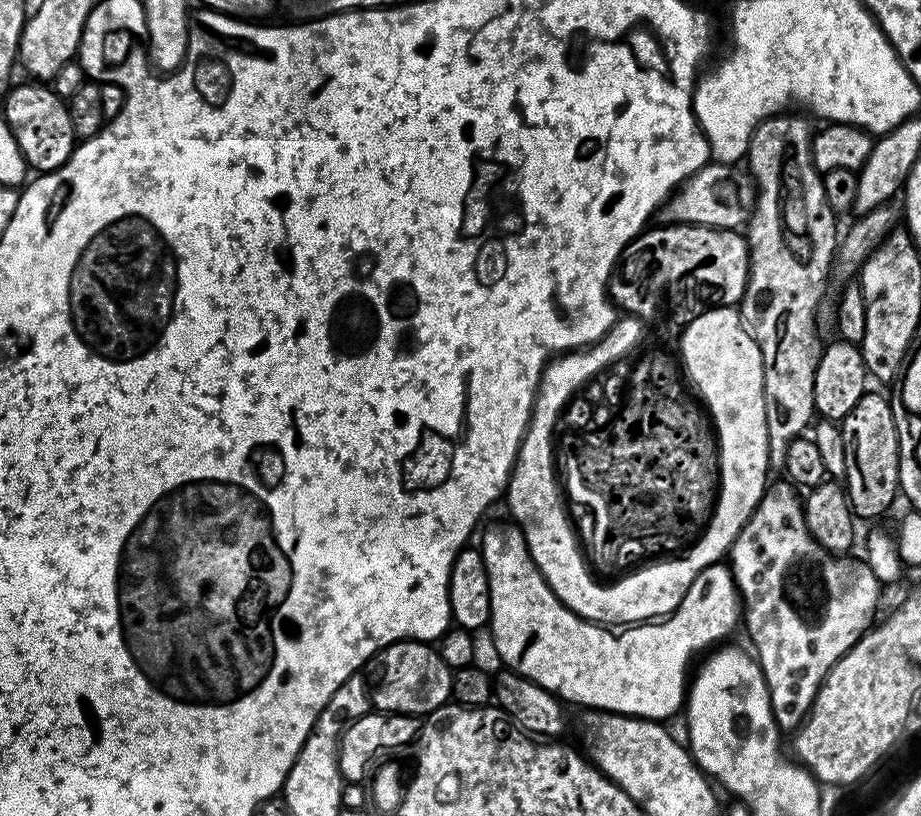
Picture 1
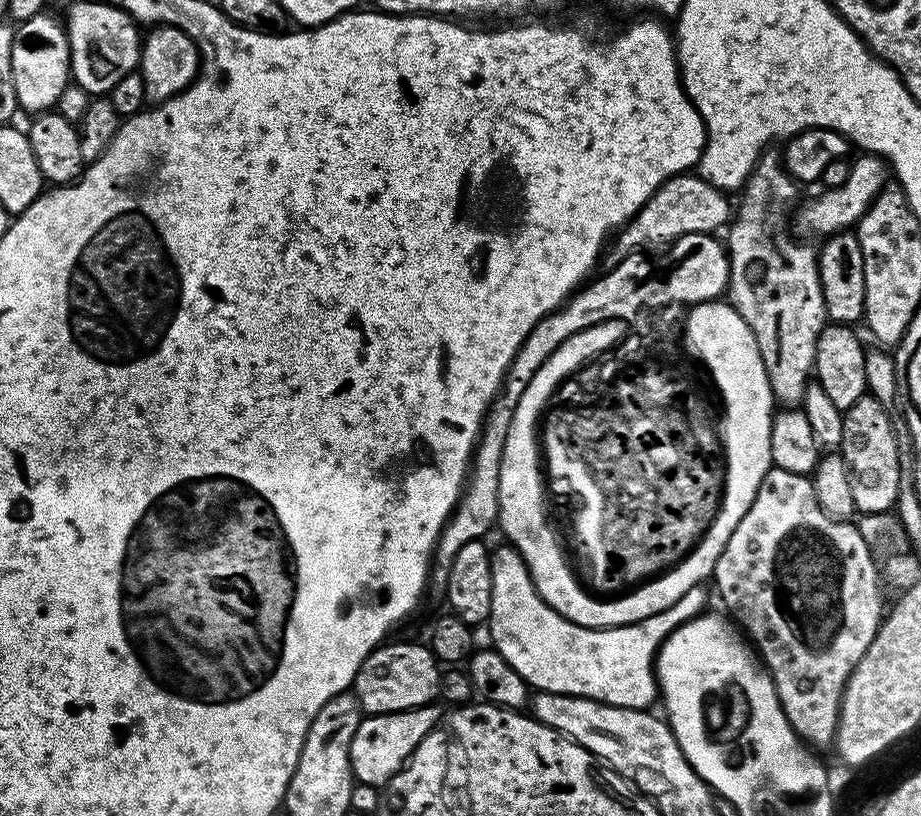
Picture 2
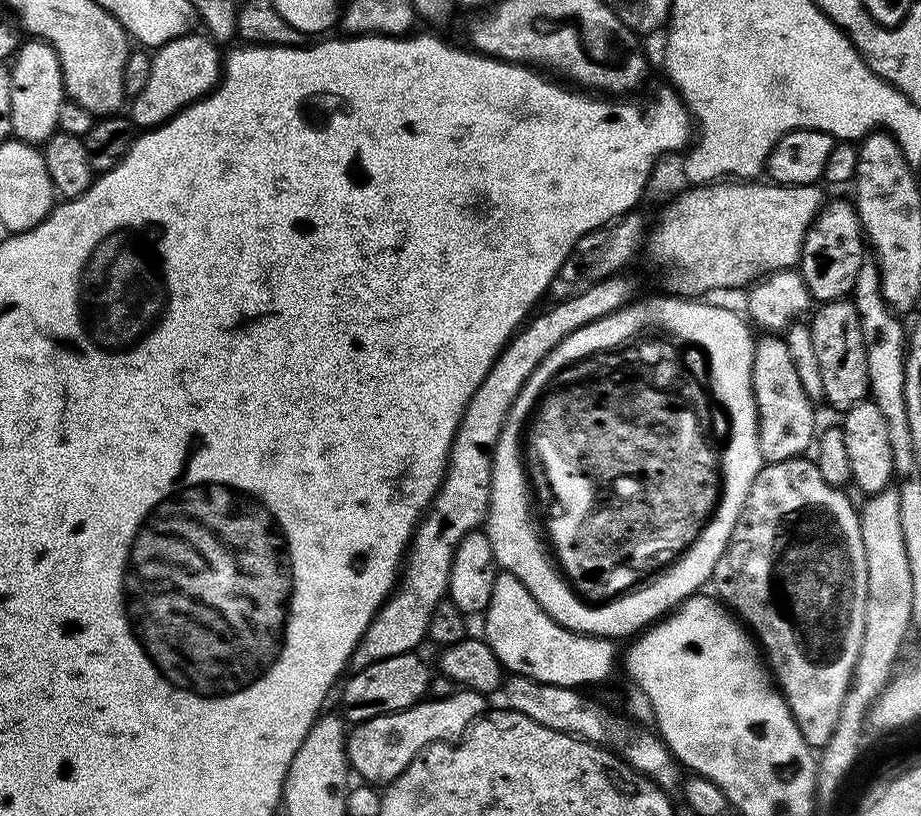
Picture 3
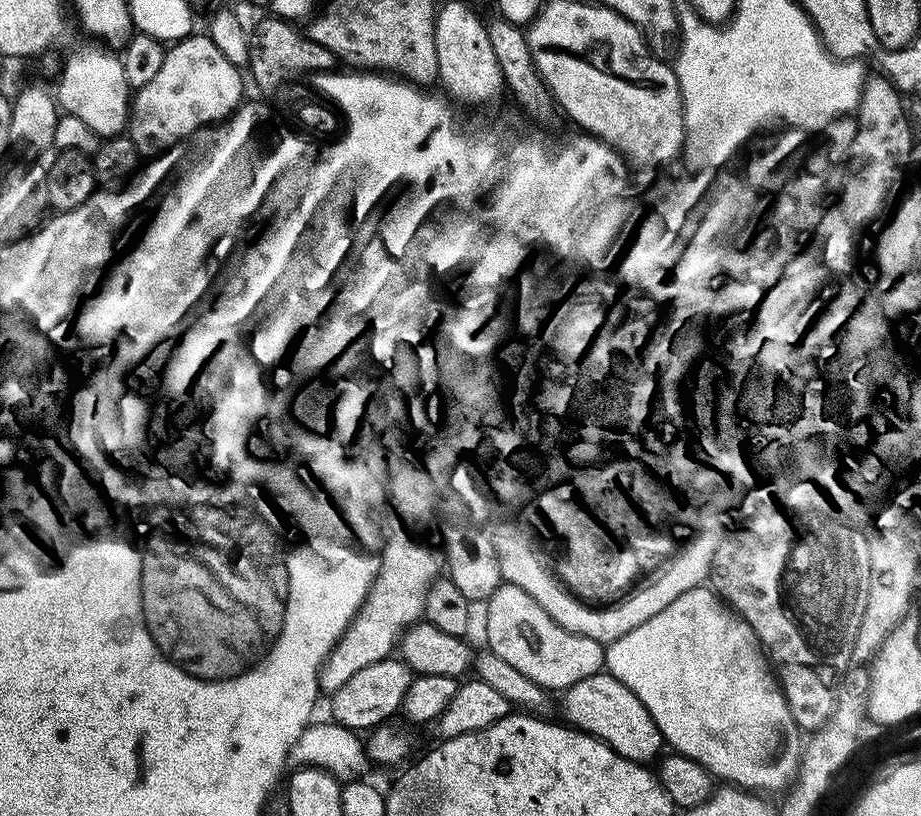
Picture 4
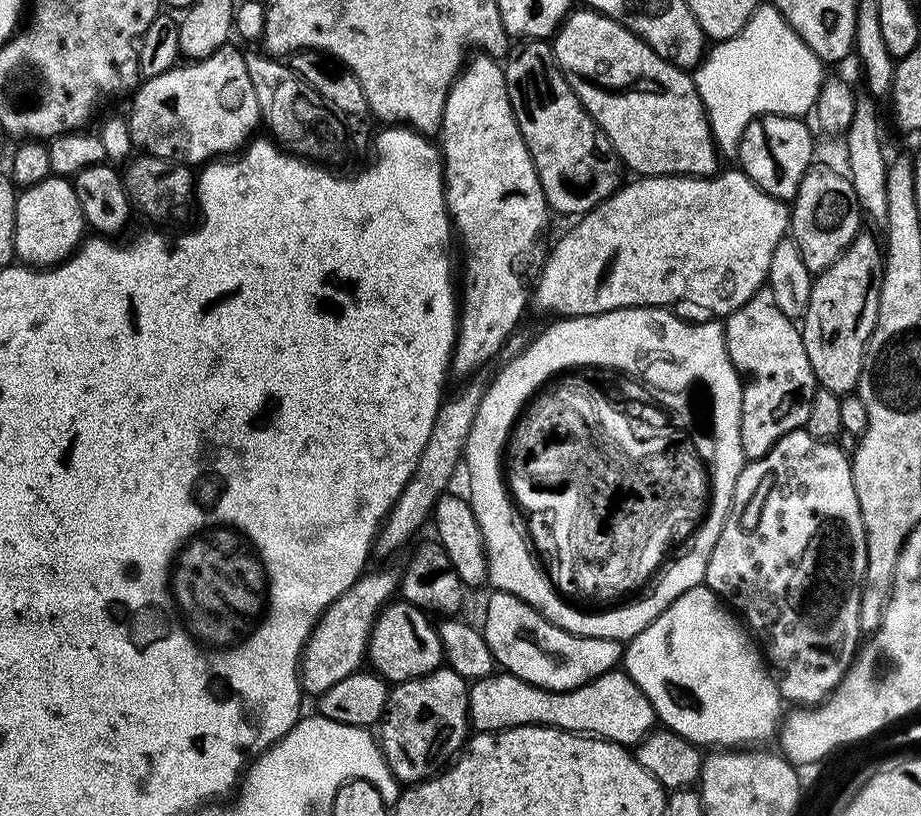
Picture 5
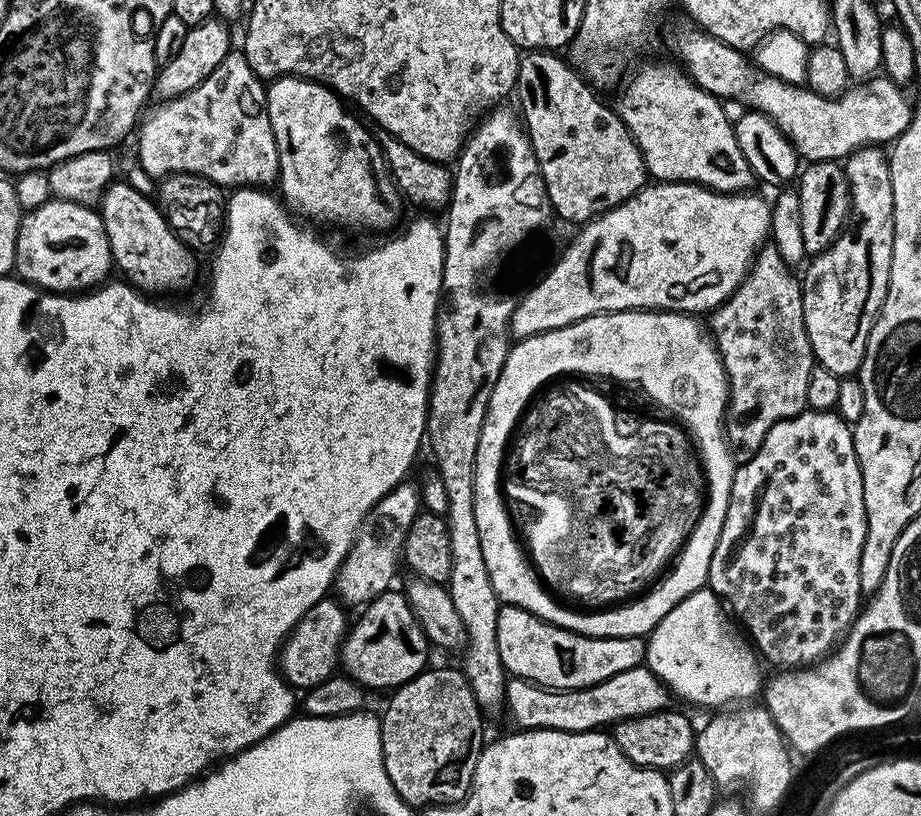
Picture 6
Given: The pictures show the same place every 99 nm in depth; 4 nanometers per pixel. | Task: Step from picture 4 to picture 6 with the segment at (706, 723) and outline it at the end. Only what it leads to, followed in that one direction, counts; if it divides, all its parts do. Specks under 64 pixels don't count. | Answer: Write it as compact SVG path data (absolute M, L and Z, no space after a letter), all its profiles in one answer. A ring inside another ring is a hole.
M705 586L694 594L682 598L682 602L678 602L678 606L674 606L674 610L670 610L670 614L666 614L666 618L662 618L662 622L658 622L656 629L647 637L646 667L658 677L660 683L673 697L681 696L686 703L697 704L700 708L720 710L737 702L751 701L748 700L751 696L761 695L761 661L758 659L758 653L755 647L745 639L741 629L733 623L730 616L728 621L727 615L729 616L729 613L720 597L713 594L711 588Z

